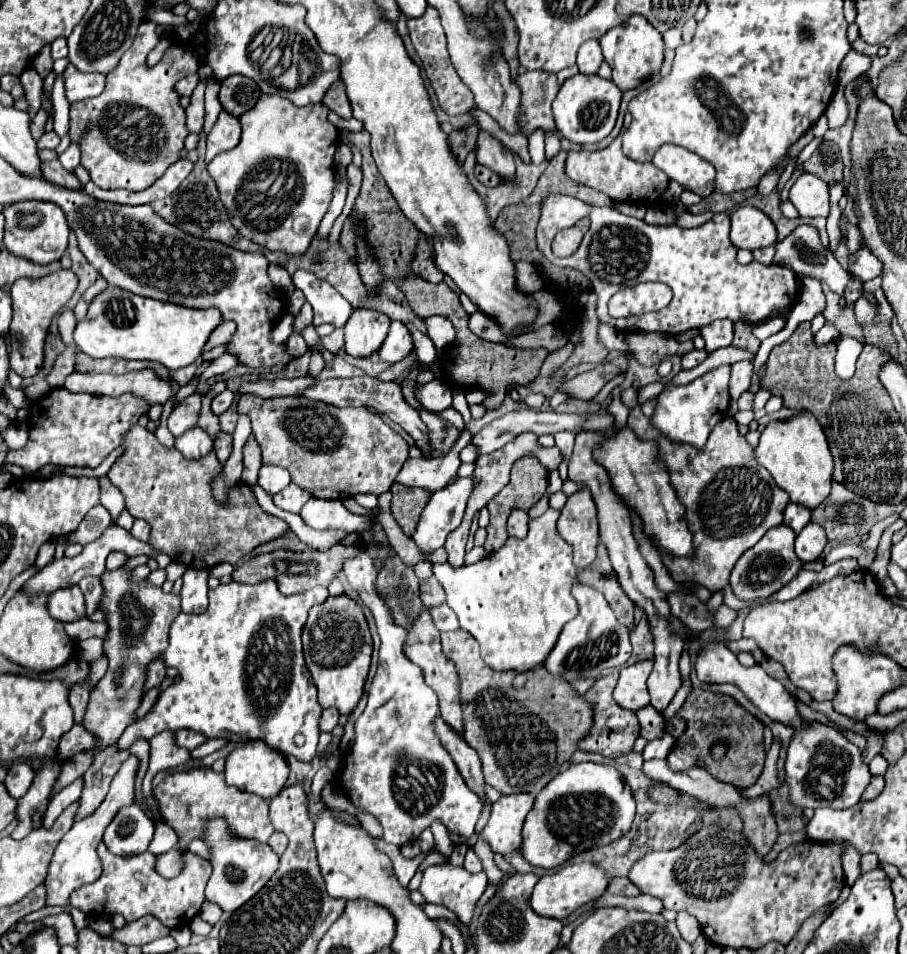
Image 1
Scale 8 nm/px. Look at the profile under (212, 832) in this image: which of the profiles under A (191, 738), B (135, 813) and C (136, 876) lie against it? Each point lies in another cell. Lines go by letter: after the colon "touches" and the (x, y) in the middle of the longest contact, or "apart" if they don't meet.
A: apart
B: apart
C: touches (207, 880)

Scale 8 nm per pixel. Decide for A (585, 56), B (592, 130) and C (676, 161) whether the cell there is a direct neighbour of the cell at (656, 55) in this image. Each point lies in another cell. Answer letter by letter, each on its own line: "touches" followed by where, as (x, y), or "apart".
A: touches (600, 49)
B: touches (617, 85)
C: apart

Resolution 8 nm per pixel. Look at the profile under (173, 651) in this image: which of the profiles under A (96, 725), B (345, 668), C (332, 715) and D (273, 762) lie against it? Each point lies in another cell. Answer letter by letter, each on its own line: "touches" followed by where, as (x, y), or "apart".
A: touches (168, 634)
B: touches (303, 652)
C: touches (319, 720)
D: touches (268, 744)

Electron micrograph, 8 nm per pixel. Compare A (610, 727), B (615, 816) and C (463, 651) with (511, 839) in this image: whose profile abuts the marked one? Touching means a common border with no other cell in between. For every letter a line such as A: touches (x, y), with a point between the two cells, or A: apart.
A: apart
B: touches (524, 821)
C: touches (518, 793)

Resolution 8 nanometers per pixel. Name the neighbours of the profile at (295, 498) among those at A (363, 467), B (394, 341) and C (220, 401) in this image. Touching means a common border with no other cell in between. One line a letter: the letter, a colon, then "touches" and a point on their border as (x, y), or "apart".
A: touches (301, 487)
B: apart
C: apart

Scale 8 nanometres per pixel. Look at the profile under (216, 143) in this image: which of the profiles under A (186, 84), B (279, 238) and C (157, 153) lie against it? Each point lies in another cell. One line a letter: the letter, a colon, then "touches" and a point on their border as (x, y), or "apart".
A: apart
B: touches (232, 147)
C: apart

